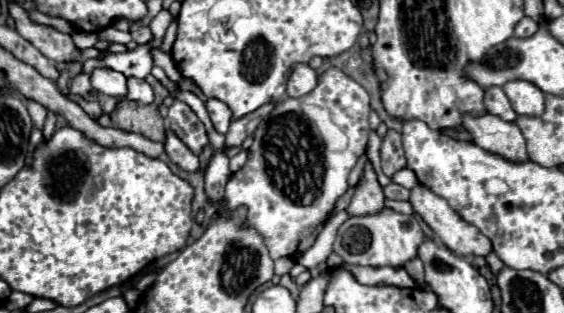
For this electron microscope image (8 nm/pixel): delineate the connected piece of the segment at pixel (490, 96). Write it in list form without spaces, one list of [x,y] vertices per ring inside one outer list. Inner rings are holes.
[[[490,86],[484,90],[484,106],[490,114],[500,116],[502,120],[508,120],[508,122],[516,120],[516,112],[512,110],[512,106],[500,86]]]

